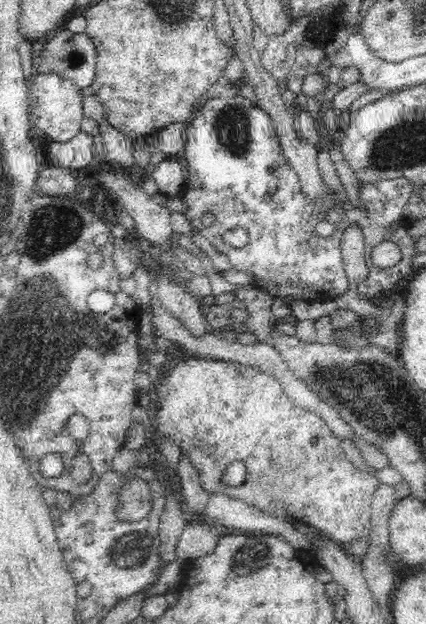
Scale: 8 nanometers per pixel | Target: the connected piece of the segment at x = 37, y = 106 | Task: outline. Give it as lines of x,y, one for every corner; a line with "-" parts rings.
35,73
28,80
29,91
29,117
31,118
31,129
33,134
41,134
48,141
66,143
70,141
79,131
80,122
84,118
83,98
79,93
81,89
74,86
74,82
67,78
59,77
55,74

